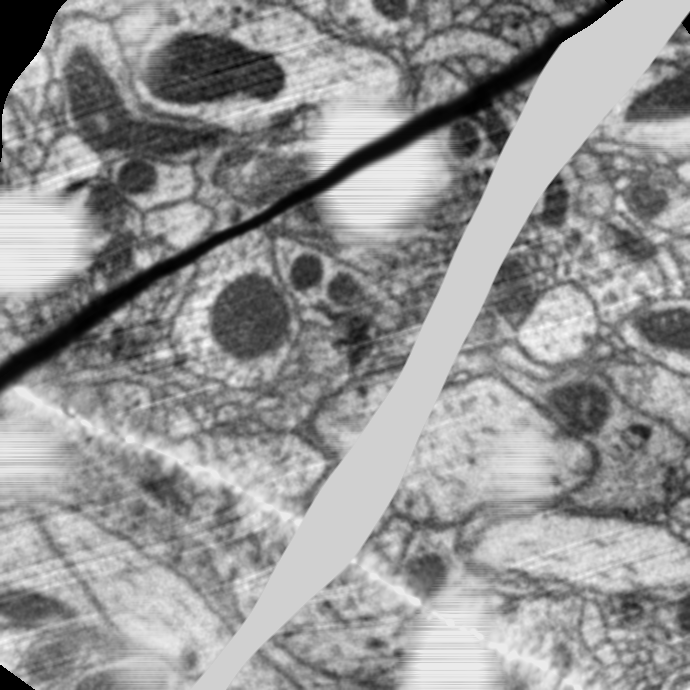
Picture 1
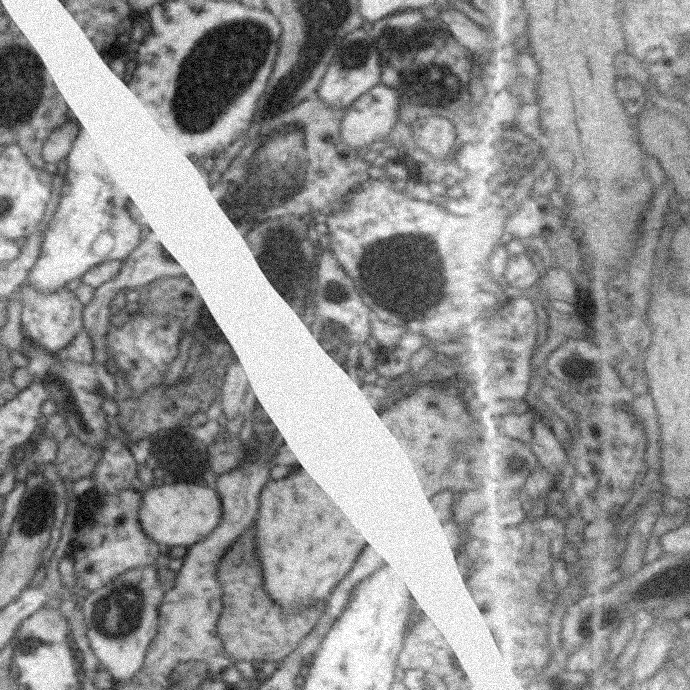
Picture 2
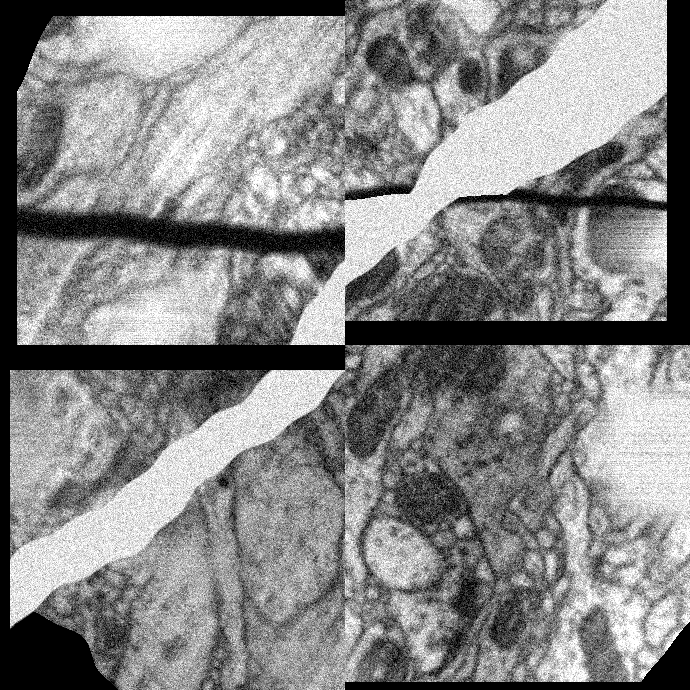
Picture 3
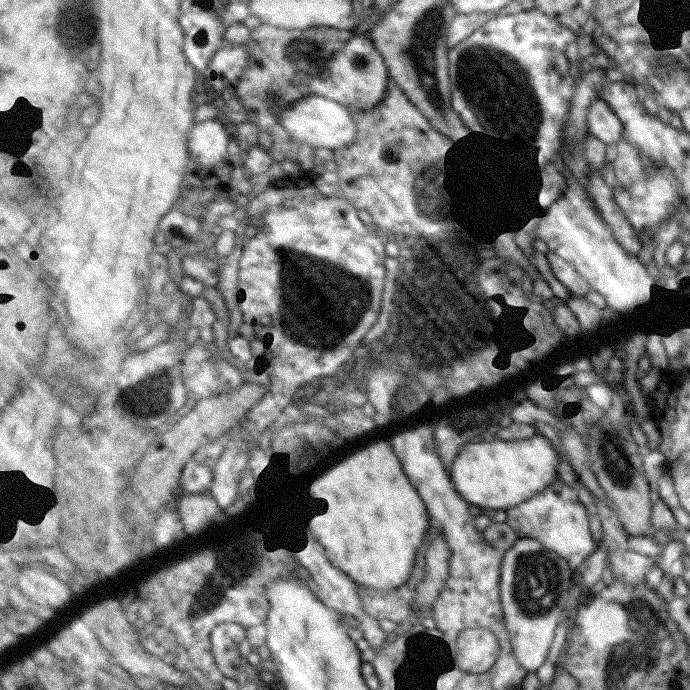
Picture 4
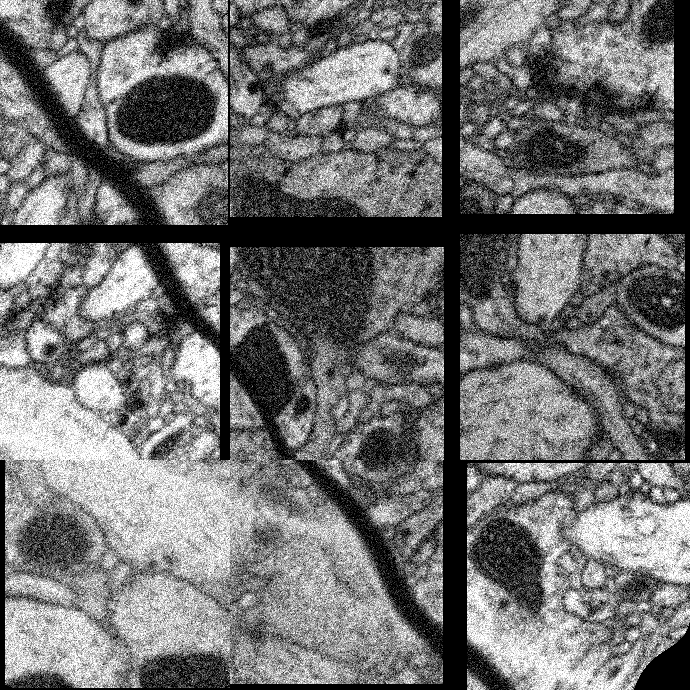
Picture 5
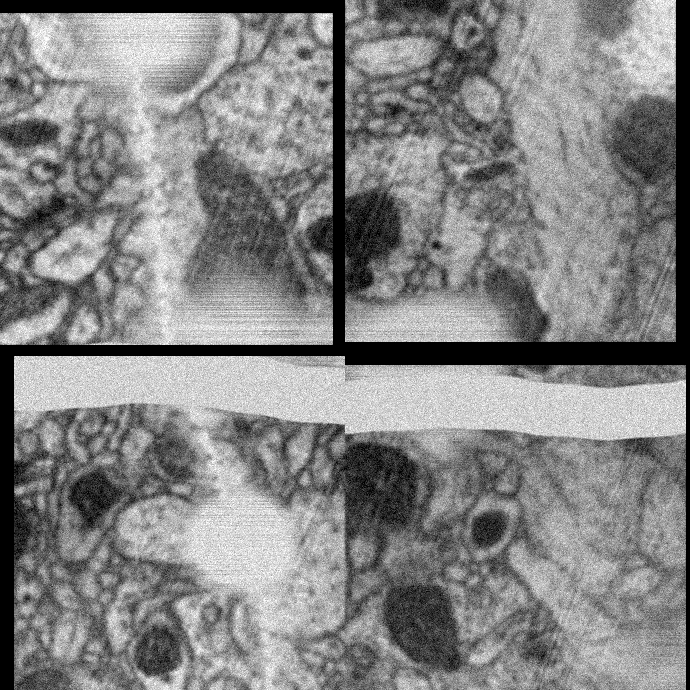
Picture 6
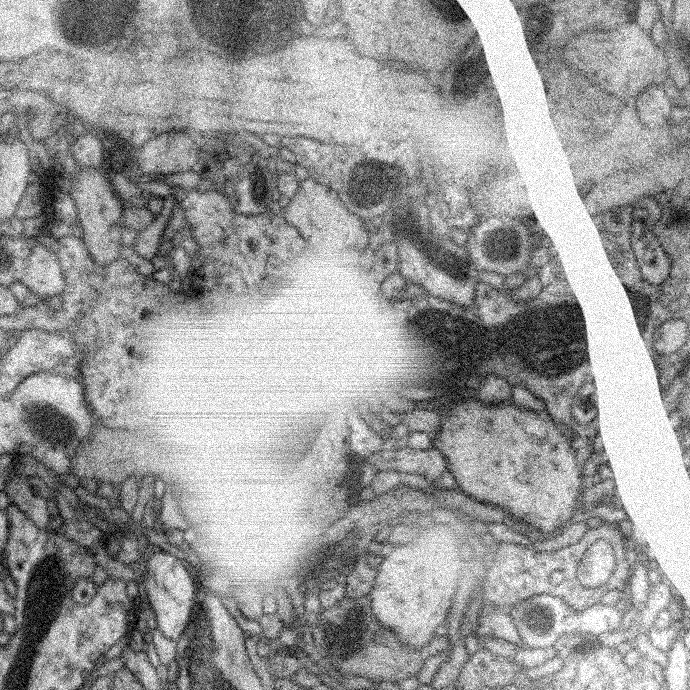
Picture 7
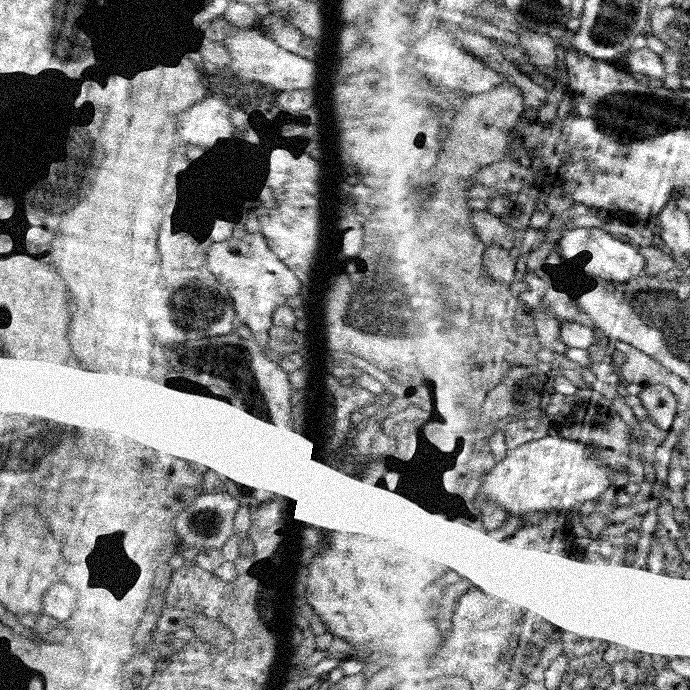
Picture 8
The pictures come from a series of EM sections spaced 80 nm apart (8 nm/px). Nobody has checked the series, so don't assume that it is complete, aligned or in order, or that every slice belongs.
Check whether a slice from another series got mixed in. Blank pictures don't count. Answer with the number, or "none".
none

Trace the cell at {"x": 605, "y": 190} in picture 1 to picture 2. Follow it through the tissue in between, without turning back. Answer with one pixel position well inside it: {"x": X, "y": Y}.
{"x": 76, "y": 461}

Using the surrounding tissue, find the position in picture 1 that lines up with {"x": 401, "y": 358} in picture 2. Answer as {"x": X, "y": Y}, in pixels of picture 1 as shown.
{"x": 332, "y": 359}

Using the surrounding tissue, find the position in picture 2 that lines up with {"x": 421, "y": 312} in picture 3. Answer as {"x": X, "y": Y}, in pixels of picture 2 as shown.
{"x": 309, "y": 280}

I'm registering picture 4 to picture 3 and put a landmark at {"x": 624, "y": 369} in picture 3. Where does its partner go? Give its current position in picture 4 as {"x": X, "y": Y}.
{"x": 594, "y": 245}

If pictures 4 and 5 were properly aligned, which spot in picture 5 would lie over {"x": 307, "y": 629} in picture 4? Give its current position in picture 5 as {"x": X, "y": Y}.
{"x": 601, "y": 528}

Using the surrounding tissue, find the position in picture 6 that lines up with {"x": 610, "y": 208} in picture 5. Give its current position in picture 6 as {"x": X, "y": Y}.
{"x": 116, "y": 579}

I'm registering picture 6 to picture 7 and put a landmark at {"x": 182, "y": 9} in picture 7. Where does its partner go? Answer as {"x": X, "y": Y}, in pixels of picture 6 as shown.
{"x": 635, "y": 90}

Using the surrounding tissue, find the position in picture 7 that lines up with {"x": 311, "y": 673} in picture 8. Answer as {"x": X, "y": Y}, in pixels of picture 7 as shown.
{"x": 677, "y": 413}

